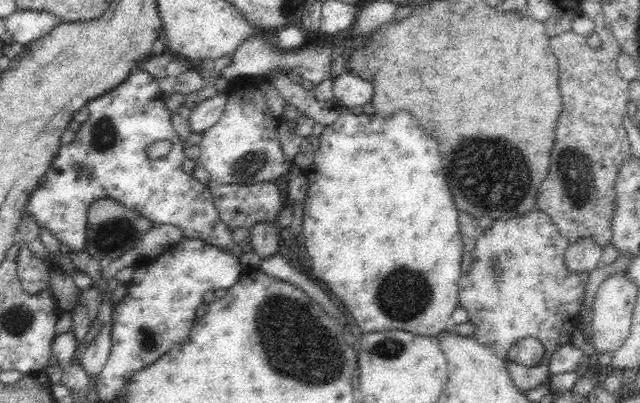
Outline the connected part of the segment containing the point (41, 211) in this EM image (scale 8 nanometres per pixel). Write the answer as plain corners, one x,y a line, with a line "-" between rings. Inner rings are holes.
138,66
132,68
129,76
118,87
114,87
107,93
102,93
102,96
90,99
85,103
86,121
81,123
69,144
60,146
53,167
46,172
40,185
30,194
30,199
26,203
26,213
35,215
38,225
42,229
50,229
61,241
59,265
66,274
72,275
76,270
66,252
69,249
74,251
84,249
86,212
90,202
101,197
116,199
126,207
140,212
144,217
153,221
154,225
177,225
184,232
186,238
201,239
208,245
217,247
234,257
240,258
244,255
244,249
234,242
232,231
220,218
220,212
214,204
214,196
211,191
203,183
196,181
193,176
186,175
182,170
181,166
187,159
184,153
187,143
174,130
172,112
165,106
165,97
166,95
159,89
159,80
156,77
-
165,139
173,143
173,150
164,159
150,159
146,148
155,141
-
77,164
92,168
92,178
88,178
86,174
78,174

